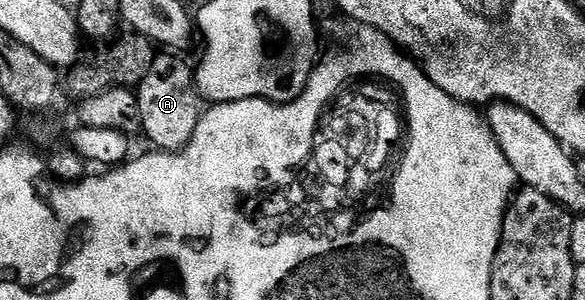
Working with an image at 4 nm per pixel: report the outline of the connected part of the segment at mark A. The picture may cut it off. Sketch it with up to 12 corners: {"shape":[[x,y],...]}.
{"shape":[[157,54],[135,88],[143,138],[183,151],[202,114],[193,64]]}

